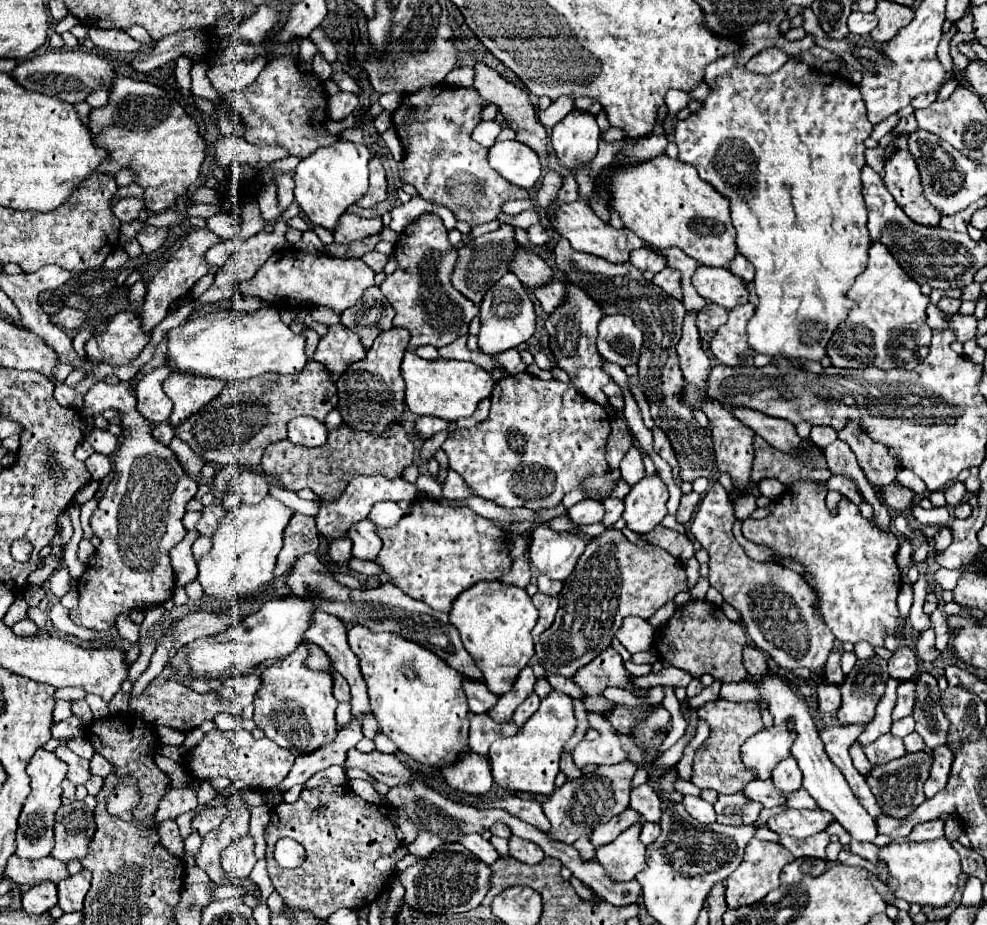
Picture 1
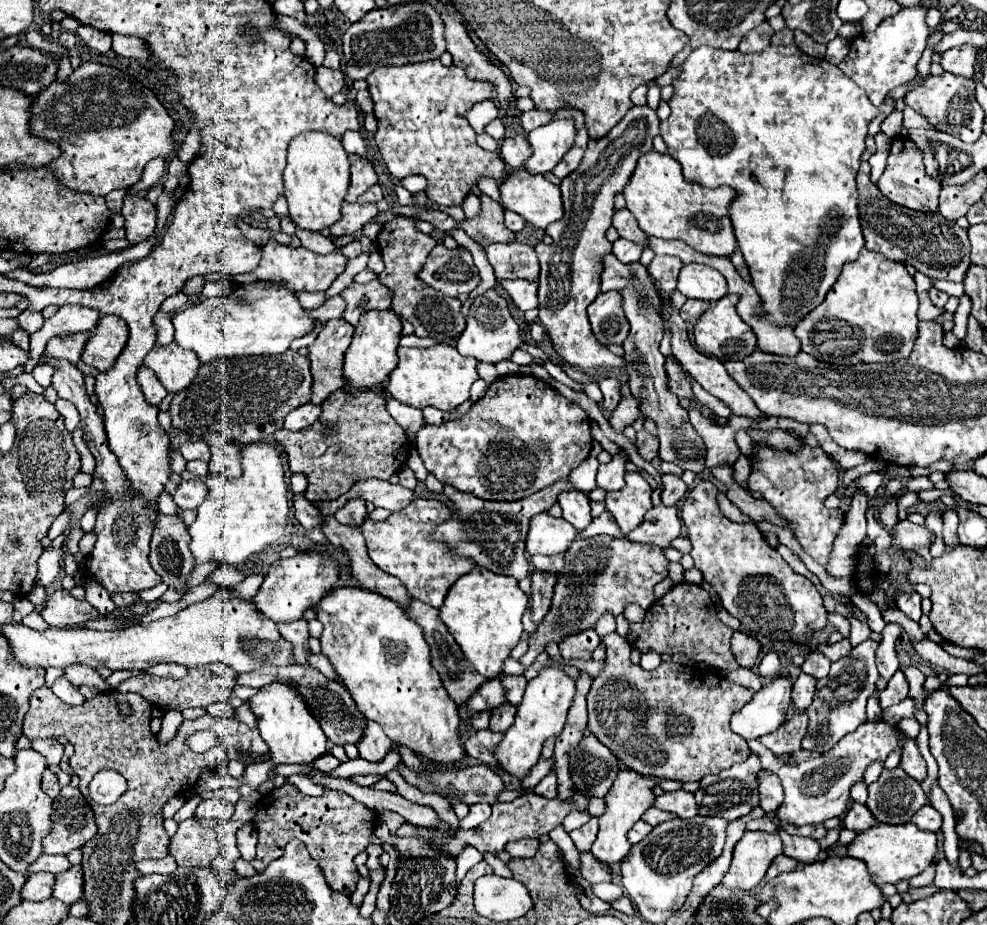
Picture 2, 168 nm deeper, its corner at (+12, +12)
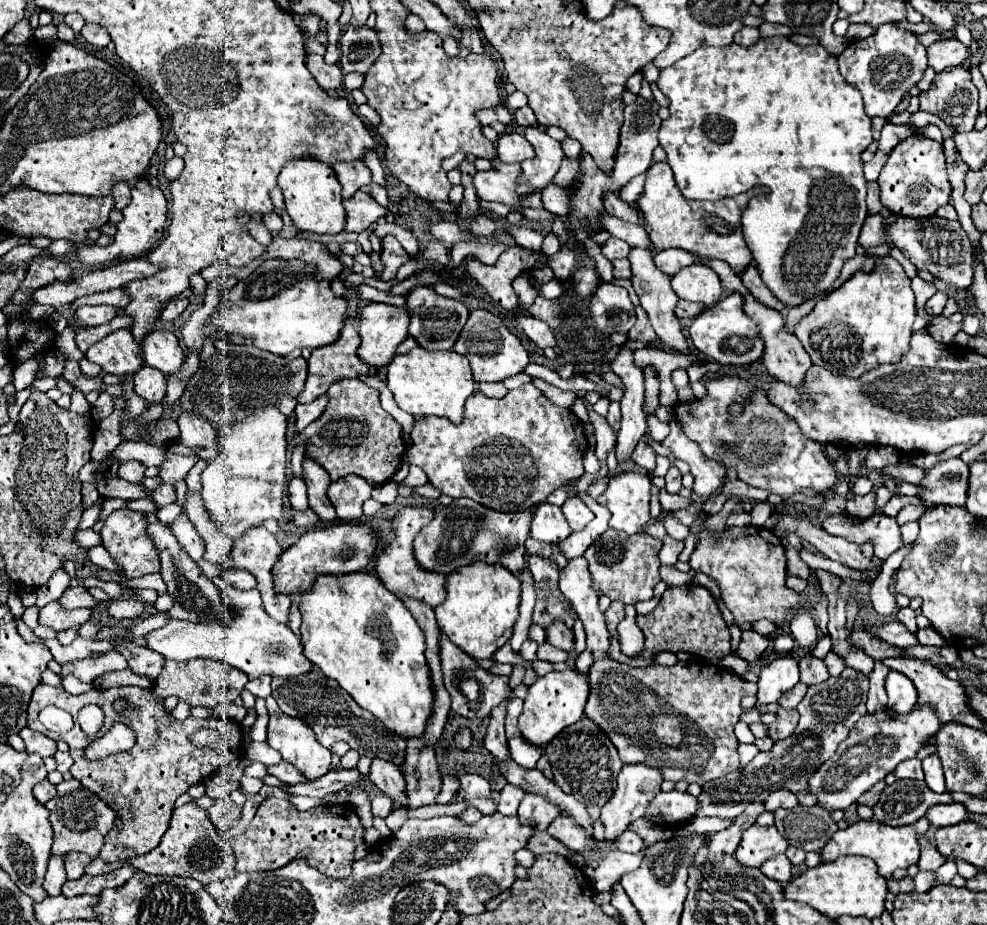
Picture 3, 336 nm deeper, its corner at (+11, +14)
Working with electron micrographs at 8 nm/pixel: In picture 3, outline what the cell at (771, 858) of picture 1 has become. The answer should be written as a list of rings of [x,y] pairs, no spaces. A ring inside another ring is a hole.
[[[753,825],[743,833],[743,839],[735,851],[737,861],[745,867],[761,867],[767,859],[785,853],[789,843],[777,831],[777,827]]]

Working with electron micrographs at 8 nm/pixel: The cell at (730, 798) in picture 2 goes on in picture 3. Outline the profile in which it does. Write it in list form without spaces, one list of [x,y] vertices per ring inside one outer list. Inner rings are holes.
[[[845,667],[839,677],[829,677],[827,681],[809,687],[805,699],[799,703],[797,711],[801,715],[799,725],[791,737],[785,737],[773,745],[771,751],[761,753],[757,759],[761,763],[753,767],[753,771],[741,771],[739,781],[733,787],[711,785],[703,787],[701,795],[697,797],[699,809],[697,817],[737,817],[745,811],[749,803],[763,803],[765,797],[773,789],[791,789],[803,805],[815,805],[815,797],[807,793],[807,779],[809,775],[825,763],[837,749],[837,745],[849,735],[849,729],[867,713],[865,701],[869,691],[869,677],[853,667]]]

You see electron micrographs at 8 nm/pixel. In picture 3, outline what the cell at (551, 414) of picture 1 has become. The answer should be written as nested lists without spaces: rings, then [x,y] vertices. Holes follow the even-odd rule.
[[[527,383],[527,387],[523,389],[513,389],[509,391],[505,397],[501,399],[491,399],[491,397],[485,397],[483,393],[473,393],[467,401],[465,401],[465,413],[463,413],[463,423],[461,425],[453,425],[451,421],[445,421],[445,417],[423,417],[421,421],[415,423],[413,431],[411,431],[411,445],[407,447],[407,453],[405,453],[405,461],[411,463],[411,465],[417,465],[421,467],[427,477],[429,477],[429,483],[439,489],[441,493],[453,497],[453,499],[459,499],[459,497],[469,497],[485,507],[491,507],[491,509],[497,509],[497,511],[521,511],[521,509],[529,509],[533,505],[539,505],[547,499],[547,495],[551,491],[555,491],[557,487],[561,487],[565,481],[569,479],[577,479],[585,473],[583,469],[583,455],[587,451],[587,435],[585,435],[585,429],[583,429],[583,423],[577,419],[577,415],[571,411],[569,415],[569,409],[557,409],[537,387],[533,387],[531,383]]]

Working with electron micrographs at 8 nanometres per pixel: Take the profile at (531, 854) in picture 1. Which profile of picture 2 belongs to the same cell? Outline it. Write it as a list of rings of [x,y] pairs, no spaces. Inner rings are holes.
[[[520,839],[520,841],[508,843],[506,851],[512,857],[532,857],[538,851],[538,845],[540,845],[538,839]]]

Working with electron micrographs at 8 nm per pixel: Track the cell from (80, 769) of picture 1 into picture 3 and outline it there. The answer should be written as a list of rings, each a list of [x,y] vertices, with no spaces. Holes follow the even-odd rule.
[[[29,727],[21,729],[21,739],[25,741],[27,745],[27,753],[39,753],[41,757],[53,757],[55,751],[57,751],[57,745],[53,739],[37,733],[37,731],[31,731]]]

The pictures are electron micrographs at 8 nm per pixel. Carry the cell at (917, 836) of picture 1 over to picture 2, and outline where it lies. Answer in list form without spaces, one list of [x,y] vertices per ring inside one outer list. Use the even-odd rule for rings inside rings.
[[[922,807],[920,811],[916,811],[916,815],[910,819],[918,829],[924,831],[938,831],[942,827],[942,815],[934,809],[934,807]]]

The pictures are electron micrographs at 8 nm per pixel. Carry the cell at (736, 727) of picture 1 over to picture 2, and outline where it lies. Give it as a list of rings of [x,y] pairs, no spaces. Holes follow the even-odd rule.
[[[616,631],[602,637],[606,647],[604,669],[594,677],[588,693],[588,729],[624,763],[626,769],[658,779],[676,779],[680,783],[700,781],[722,769],[744,761],[750,751],[740,735],[732,733],[730,717],[752,699],[752,689],[730,683],[724,675],[680,663],[660,663],[652,671],[630,663],[630,647]]]

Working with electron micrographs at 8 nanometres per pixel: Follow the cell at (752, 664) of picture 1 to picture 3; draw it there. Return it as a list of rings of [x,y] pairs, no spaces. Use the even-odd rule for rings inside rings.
[[[743,631],[741,643],[737,647],[737,655],[741,659],[745,659],[747,663],[753,663],[767,649],[767,643],[769,643],[769,637],[765,637],[765,635],[761,635],[757,631]]]

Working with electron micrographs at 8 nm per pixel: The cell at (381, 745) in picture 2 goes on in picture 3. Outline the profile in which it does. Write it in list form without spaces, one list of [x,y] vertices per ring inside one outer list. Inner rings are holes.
[[[373,757],[371,769],[369,769],[369,779],[377,785],[377,789],[387,793],[393,801],[399,801],[403,807],[407,807],[405,779],[397,765],[393,765],[389,761],[381,761],[379,757]]]

